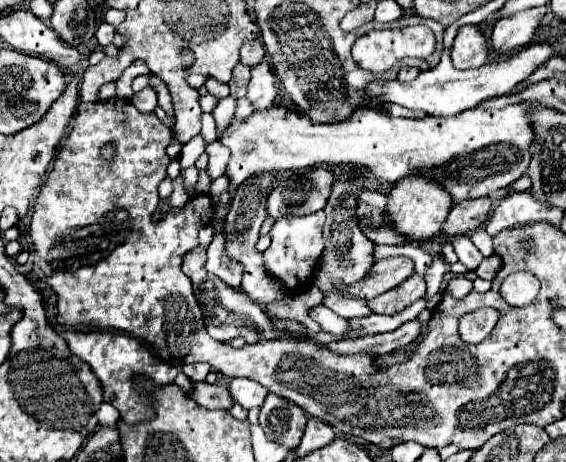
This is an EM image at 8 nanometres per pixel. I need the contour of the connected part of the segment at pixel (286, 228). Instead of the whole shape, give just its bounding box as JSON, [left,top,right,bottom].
[264,211,326,289]

